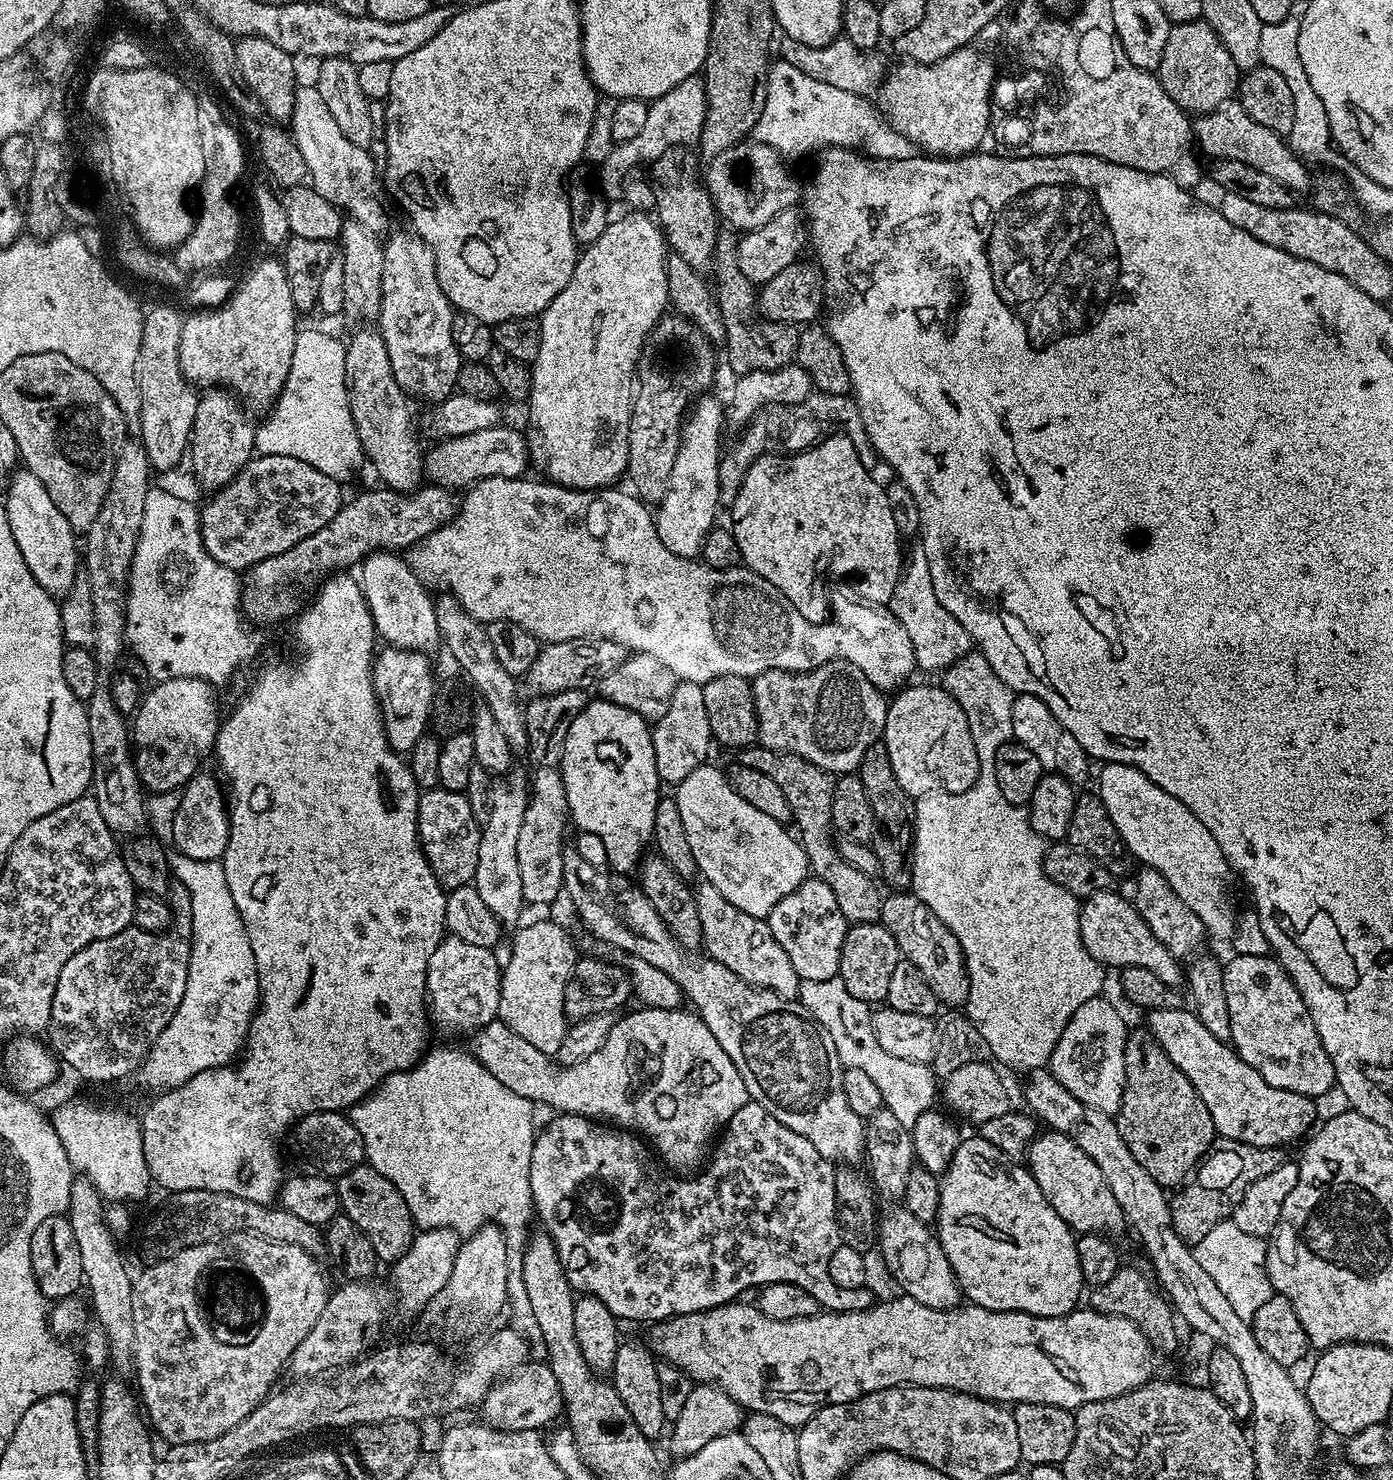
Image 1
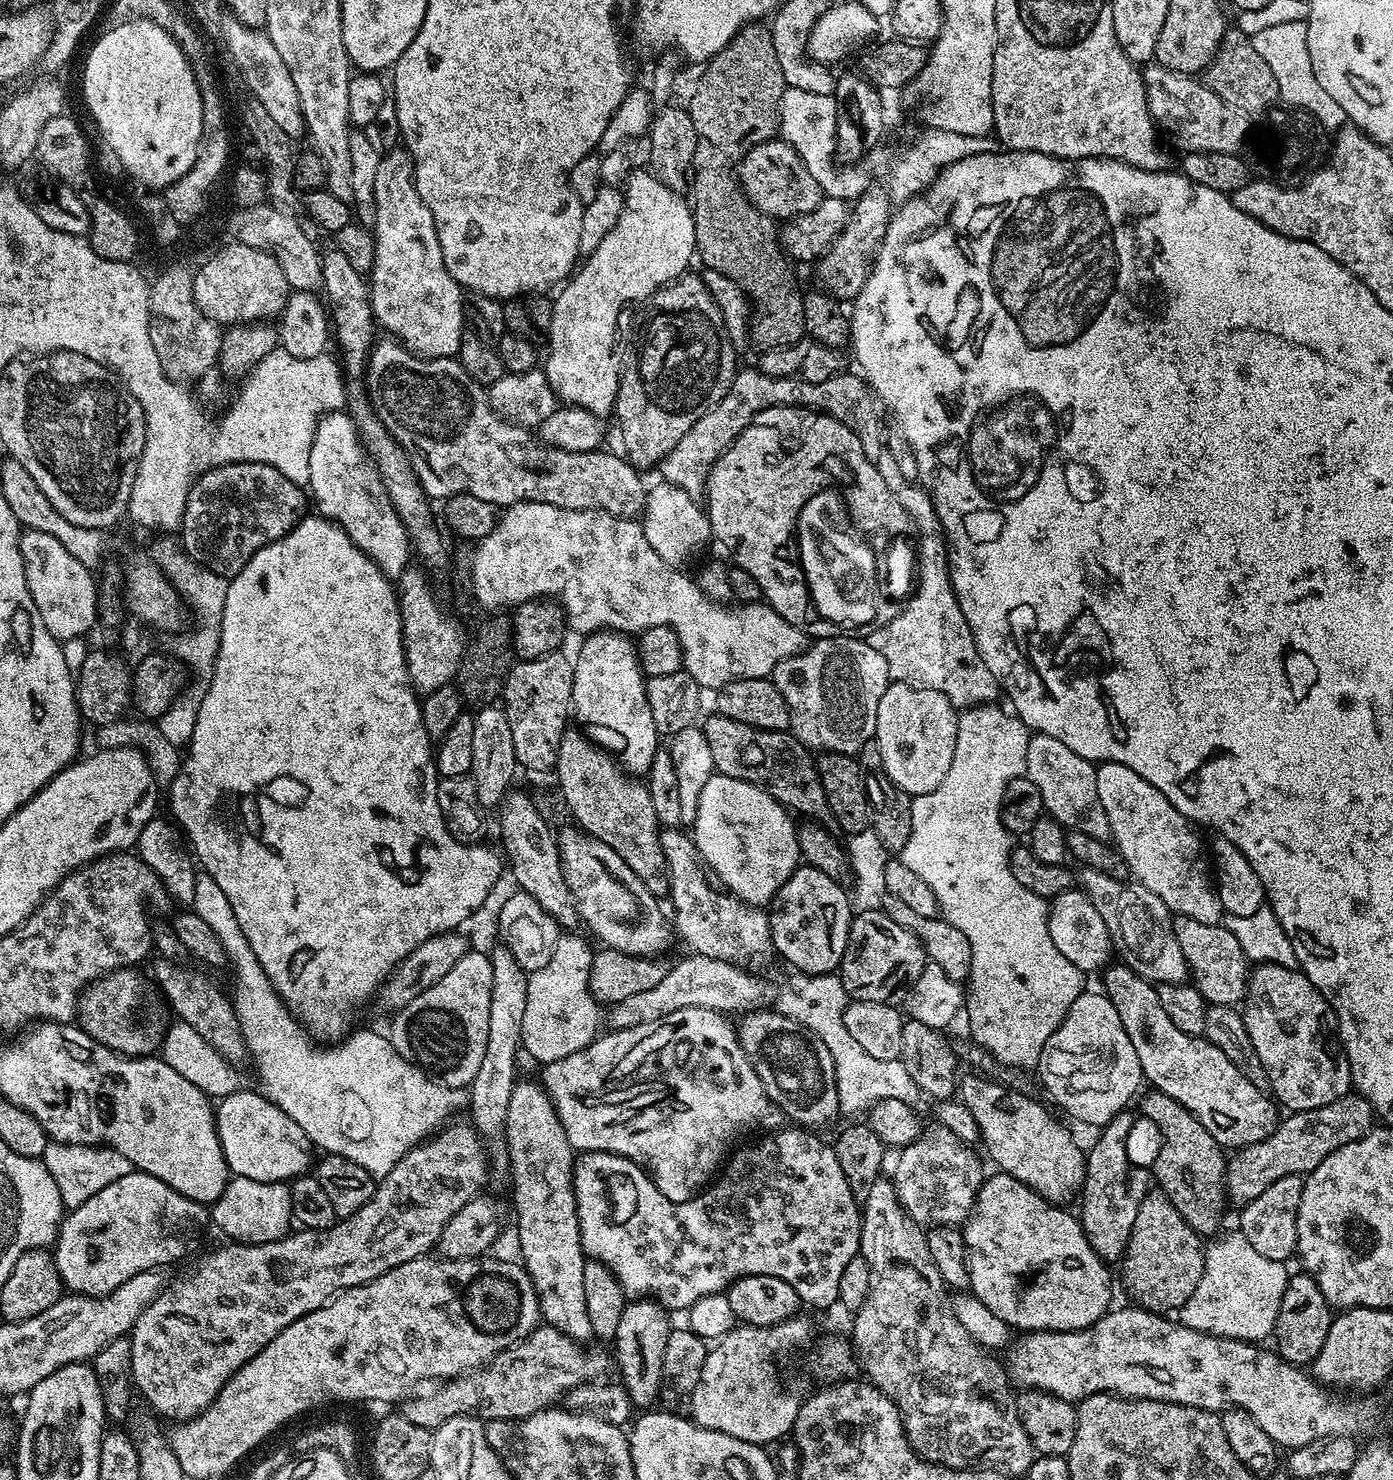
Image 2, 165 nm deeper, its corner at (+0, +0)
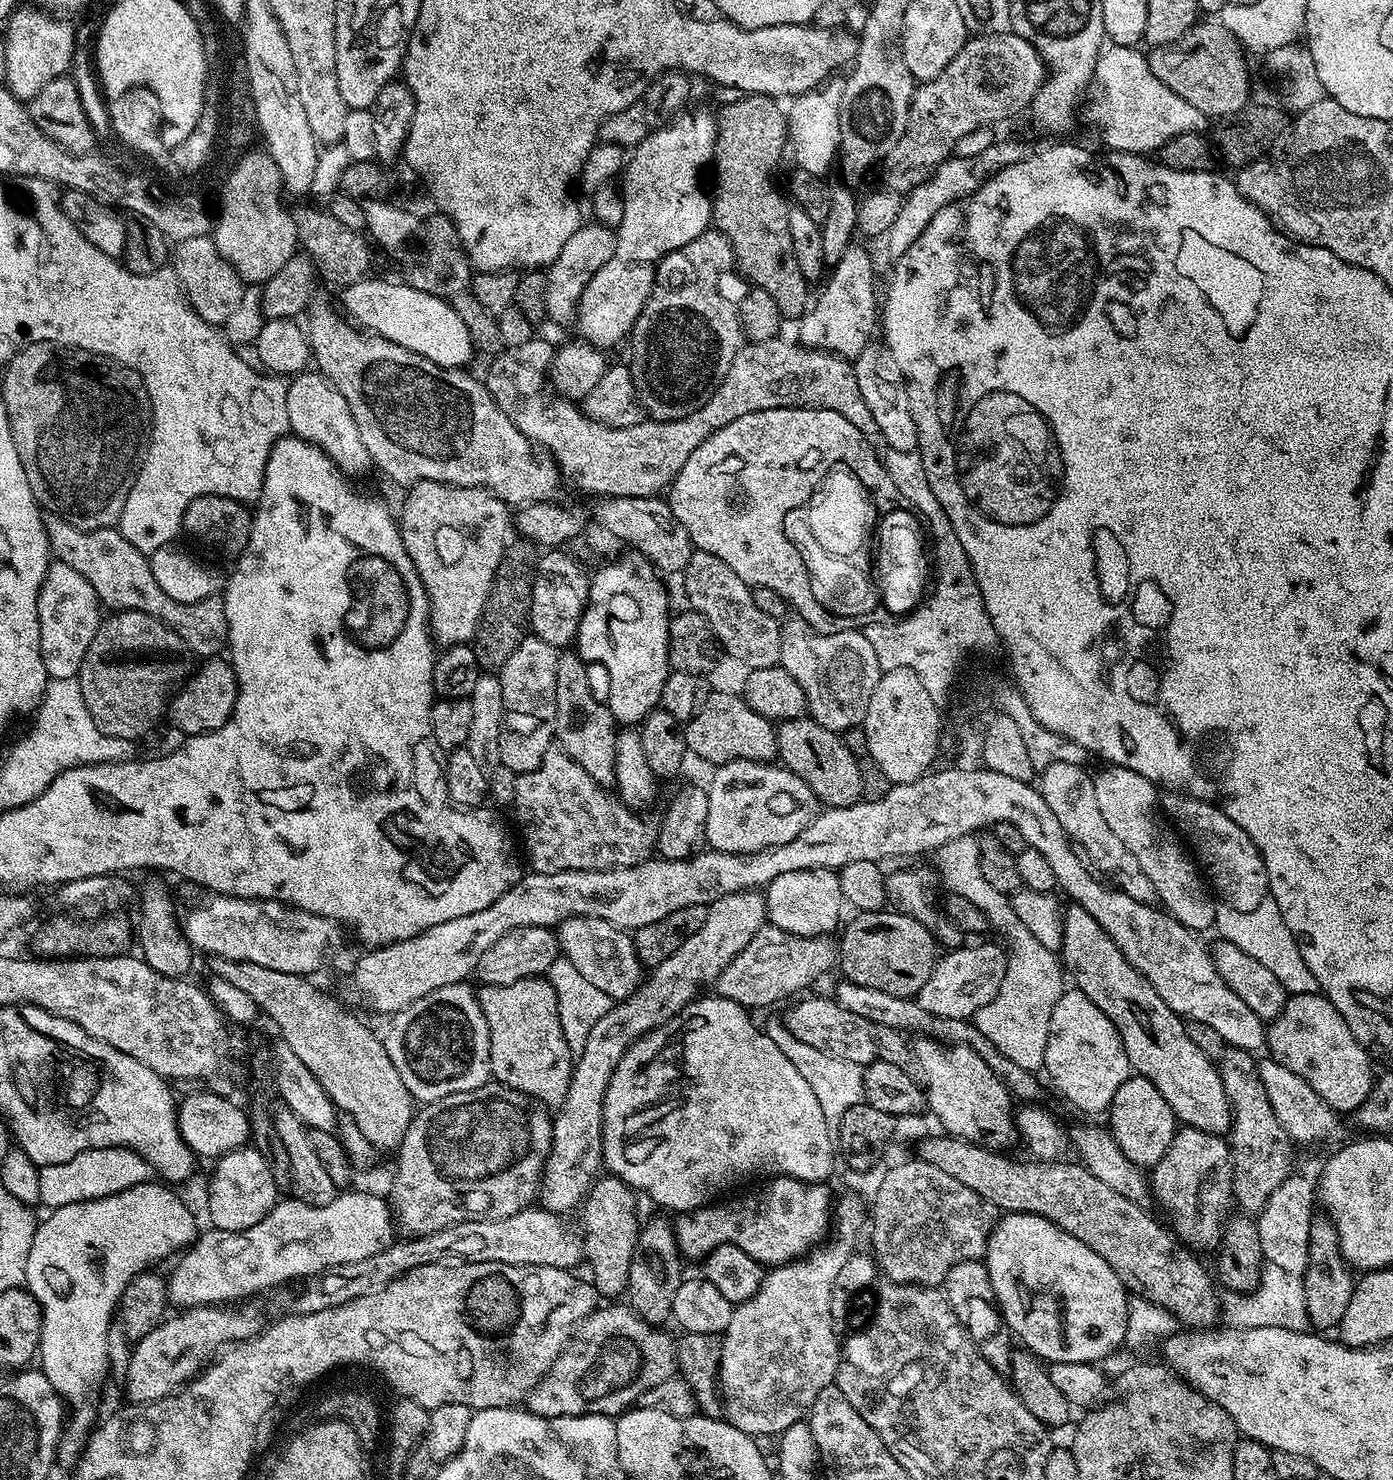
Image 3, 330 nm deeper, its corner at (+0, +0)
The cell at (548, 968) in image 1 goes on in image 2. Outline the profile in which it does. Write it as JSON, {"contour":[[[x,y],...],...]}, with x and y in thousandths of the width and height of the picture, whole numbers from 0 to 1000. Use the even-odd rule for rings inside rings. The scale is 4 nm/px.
{"contour":[[[403,631],[395,650],[389,655],[381,657],[378,666],[378,685],[375,685],[373,705],[388,720],[409,715],[424,707],[431,697],[432,681],[424,669],[424,655],[426,641],[416,632]],[[431,684],[431,686],[431,686]],[[431,695],[431,695],[430,695]]]}

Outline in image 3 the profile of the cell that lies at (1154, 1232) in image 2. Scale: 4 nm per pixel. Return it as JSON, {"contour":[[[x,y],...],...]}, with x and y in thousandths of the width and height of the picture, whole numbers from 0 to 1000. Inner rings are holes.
{"contour":[[[848,761],[844,768],[840,772],[837,780],[831,785],[826,792],[826,805],[834,816],[838,818],[841,824],[841,832],[848,841],[864,847],[866,843],[874,843],[877,829],[880,826],[883,817],[885,816],[885,785],[882,778],[882,771],[878,767],[872,765],[864,765],[859,762]]]}

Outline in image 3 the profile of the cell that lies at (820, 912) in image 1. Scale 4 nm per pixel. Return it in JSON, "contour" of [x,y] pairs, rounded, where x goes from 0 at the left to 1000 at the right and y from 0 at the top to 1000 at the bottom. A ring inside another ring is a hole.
{"contour":[[[597,586],[567,588],[567,591],[559,591],[556,596],[550,598],[548,606],[551,624],[559,628],[574,632],[594,632],[604,626],[603,614],[607,613],[606,605],[603,593]]]}

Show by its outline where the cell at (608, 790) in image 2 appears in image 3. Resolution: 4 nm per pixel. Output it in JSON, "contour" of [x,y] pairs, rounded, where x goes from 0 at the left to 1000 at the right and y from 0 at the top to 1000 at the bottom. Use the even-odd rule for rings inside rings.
{"contour":[[[405,439],[401,443],[401,453],[398,455],[398,474],[399,475],[398,502],[424,526],[434,531],[442,526],[442,495],[444,488],[433,472],[428,471],[425,459],[422,457],[423,449],[413,439]]]}

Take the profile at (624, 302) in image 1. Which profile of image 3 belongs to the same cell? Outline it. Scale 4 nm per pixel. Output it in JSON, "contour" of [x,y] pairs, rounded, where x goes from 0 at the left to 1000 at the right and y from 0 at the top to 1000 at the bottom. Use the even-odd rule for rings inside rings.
{"contour":[[[500,73],[497,76],[491,74],[480,82],[475,86],[466,89],[459,97],[453,101],[447,114],[447,129],[448,130],[448,144],[445,153],[441,155],[442,166],[438,177],[427,184],[418,196],[418,201],[413,207],[412,220],[416,229],[420,232],[425,232],[431,236],[436,236],[439,232],[450,228],[454,224],[455,218],[461,209],[461,207],[468,198],[468,191],[471,190],[471,180],[477,174],[484,169],[492,166],[492,164],[498,164],[501,158],[509,156],[511,151],[511,136],[509,130],[503,125],[503,118],[505,113],[512,110],[514,105],[514,82],[505,73]]]}

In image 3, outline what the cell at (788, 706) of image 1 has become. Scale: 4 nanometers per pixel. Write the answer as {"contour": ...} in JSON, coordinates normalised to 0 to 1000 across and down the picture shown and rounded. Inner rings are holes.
{"contour":[[[566,418],[560,422],[561,426],[561,445],[559,451],[564,453],[564,455],[567,455],[567,458],[570,458],[570,461],[573,461],[573,464],[576,464],[576,469],[579,469],[579,474],[580,475],[580,484],[584,486],[587,486],[590,491],[593,491],[593,493],[608,495],[608,492],[617,493],[620,490],[622,485],[622,480],[625,480],[625,469],[627,469],[627,464],[630,464],[633,452],[630,447],[630,443],[627,443],[627,436],[625,436],[625,434],[622,434],[620,426],[617,427],[602,427],[602,428],[587,428],[585,427],[578,419],[574,418]]]}

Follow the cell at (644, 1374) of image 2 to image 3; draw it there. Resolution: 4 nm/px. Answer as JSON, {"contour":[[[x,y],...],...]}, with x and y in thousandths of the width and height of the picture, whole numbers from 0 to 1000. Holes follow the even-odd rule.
{"contour":[[[468,822],[462,825],[458,839],[455,842],[455,850],[452,850],[452,864],[449,871],[449,878],[453,884],[462,892],[472,896],[476,892],[482,893],[484,874],[490,866],[488,861],[488,843],[485,841],[485,831],[482,824],[477,822]]]}

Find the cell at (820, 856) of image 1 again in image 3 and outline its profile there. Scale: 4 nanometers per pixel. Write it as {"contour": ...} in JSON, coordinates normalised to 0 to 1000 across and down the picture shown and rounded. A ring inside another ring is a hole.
{"contour":[[[514,466],[509,467],[507,474],[504,474],[504,480],[490,490],[495,509],[510,518],[523,516],[528,514],[556,514],[559,511],[557,493],[558,490],[544,482],[544,480],[534,474],[533,470],[528,468],[528,470],[525,468]]]}

